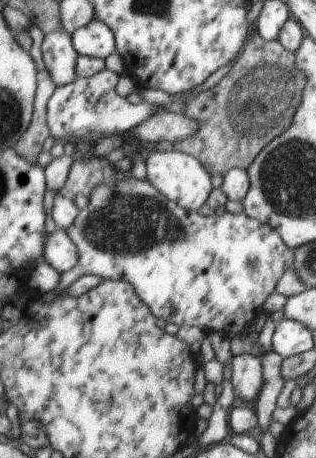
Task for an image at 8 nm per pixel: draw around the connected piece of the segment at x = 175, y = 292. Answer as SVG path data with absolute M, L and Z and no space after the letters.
M130 178L124 179L118 183L114 188L104 186L101 184L99 187L92 191L89 196L90 204L88 207L79 210L76 220L65 230L68 238L76 245L78 251L78 264L69 271L61 273L61 283L54 291L50 293L41 294L41 301L44 305L51 303L56 297L64 292L74 281L77 281L84 275L96 275L102 279L108 280L123 280L130 283L138 298L150 309L156 320L164 319L168 323L176 324L178 326L198 326L206 333L226 333L229 336L242 335L247 332L252 319L258 317L263 311L262 307L269 295L275 291L275 286L282 278L282 275L293 267L293 253L294 249L288 248L280 235L264 223L258 222L256 219L247 217L244 213L232 215L232 213L225 212L224 215L212 215L204 217L200 215L199 211L184 210L178 203L170 201L160 191L157 191L147 180L141 181L140 179Z

